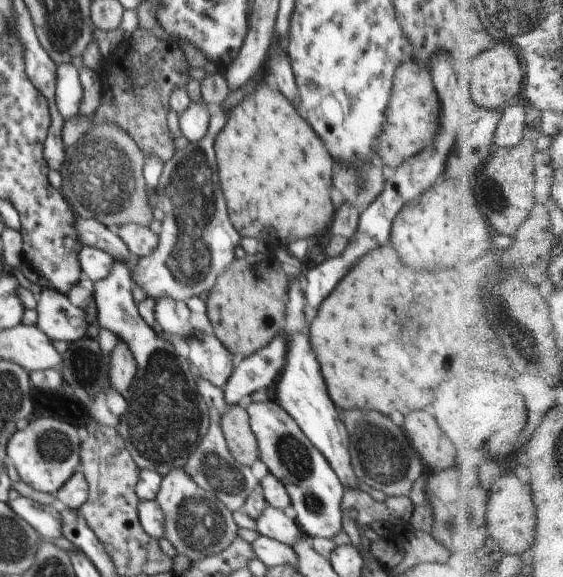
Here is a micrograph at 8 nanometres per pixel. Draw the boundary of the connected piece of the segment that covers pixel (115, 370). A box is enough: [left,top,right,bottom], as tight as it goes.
[109,339,138,396]

